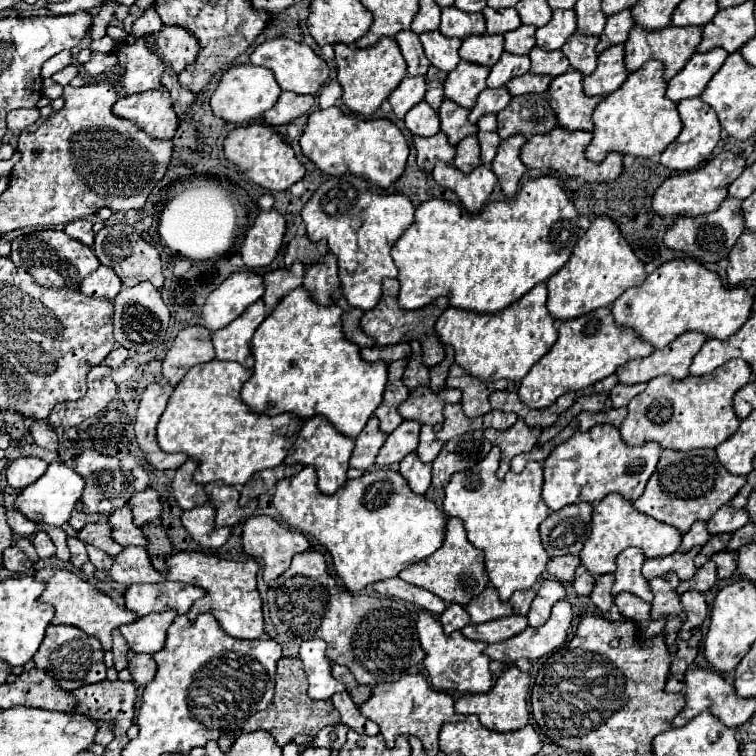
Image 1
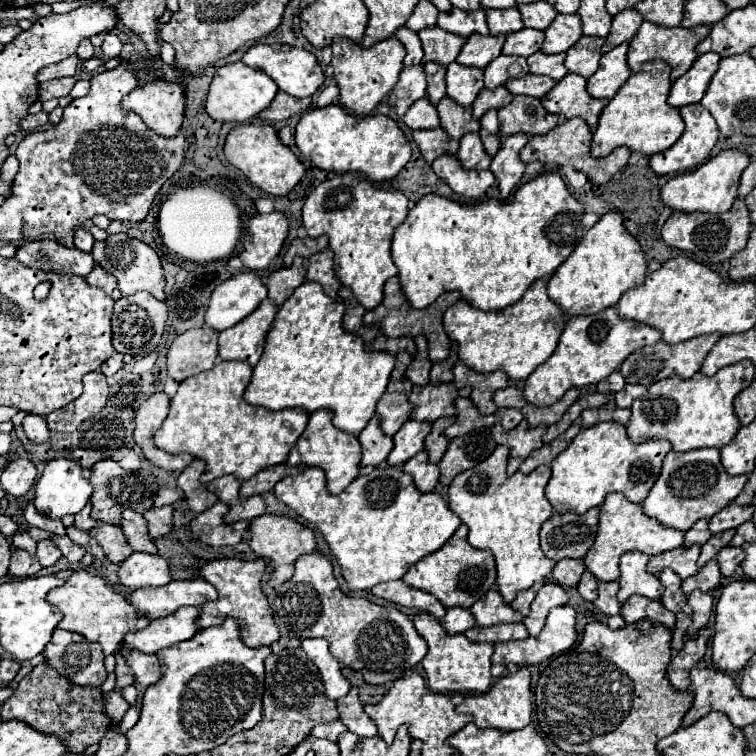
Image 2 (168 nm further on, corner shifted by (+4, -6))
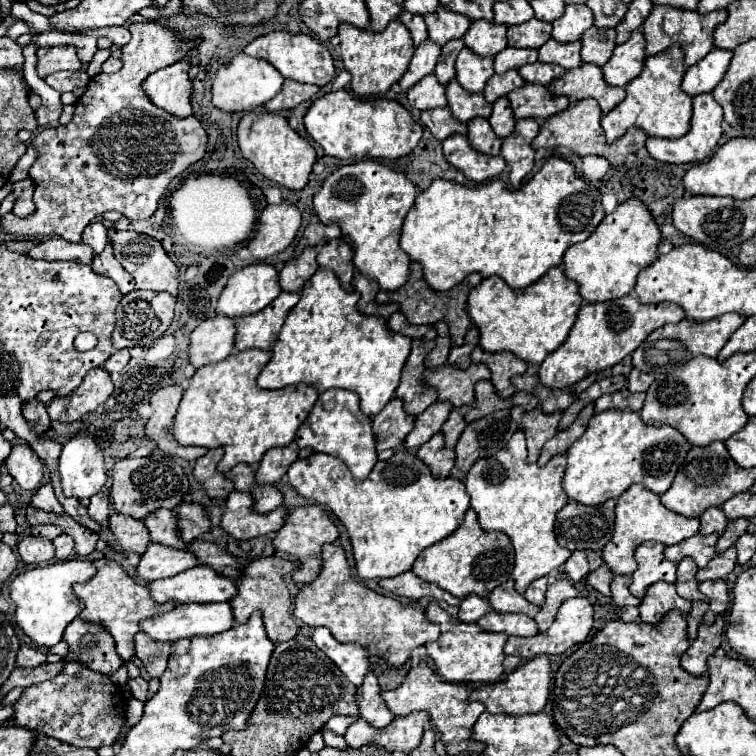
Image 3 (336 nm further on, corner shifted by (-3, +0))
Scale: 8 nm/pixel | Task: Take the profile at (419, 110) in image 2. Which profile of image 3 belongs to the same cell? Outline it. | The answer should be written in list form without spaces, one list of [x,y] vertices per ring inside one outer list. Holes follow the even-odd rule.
[[[434,74],[422,78],[418,86],[412,86],[412,90],[408,90],[406,94],[408,94],[408,104],[416,110],[432,110],[438,106],[446,106],[446,90]]]

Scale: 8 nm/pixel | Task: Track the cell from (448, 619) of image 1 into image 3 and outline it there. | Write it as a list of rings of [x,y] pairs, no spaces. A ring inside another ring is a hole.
[[[466,596],[460,604],[460,612],[458,612],[458,618],[462,622],[476,622],[480,620],[484,614],[492,612],[492,606],[486,598],[480,598],[480,596]]]

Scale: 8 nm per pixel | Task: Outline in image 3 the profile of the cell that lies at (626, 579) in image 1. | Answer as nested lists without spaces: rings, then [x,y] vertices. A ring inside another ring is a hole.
[[[644,542],[636,550],[636,562],[638,570],[632,574],[630,592],[638,598],[644,598],[646,588],[664,580],[664,582],[676,582],[676,562],[668,562],[664,558],[664,544],[660,542]]]

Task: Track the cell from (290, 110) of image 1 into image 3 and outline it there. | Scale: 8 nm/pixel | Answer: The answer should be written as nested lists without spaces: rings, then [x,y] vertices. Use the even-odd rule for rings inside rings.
[[[286,80],[280,94],[276,94],[270,102],[266,102],[266,110],[270,112],[280,112],[280,110],[288,110],[288,108],[294,108],[298,106],[300,102],[306,102],[306,100],[312,100],[318,92],[318,86],[314,84],[302,84],[302,82],[296,82],[296,80]]]

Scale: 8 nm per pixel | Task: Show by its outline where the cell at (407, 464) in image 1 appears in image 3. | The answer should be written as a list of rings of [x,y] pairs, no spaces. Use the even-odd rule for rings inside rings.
[[[440,432],[436,436],[432,436],[424,446],[420,446],[416,454],[420,460],[424,460],[430,466],[432,474],[438,478],[446,478],[450,474],[450,470],[454,468],[456,454],[454,454],[454,450],[446,448],[444,436]]]

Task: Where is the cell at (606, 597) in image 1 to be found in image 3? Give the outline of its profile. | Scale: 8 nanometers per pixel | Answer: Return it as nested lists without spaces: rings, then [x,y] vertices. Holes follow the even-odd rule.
[[[614,576],[612,580],[612,598],[616,602],[616,606],[638,606],[640,600],[636,596],[630,594],[628,586],[630,586],[632,578],[630,576]]]

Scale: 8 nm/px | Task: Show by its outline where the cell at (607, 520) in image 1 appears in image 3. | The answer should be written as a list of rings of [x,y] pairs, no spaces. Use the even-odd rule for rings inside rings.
[[[632,484],[620,498],[616,506],[616,524],[614,524],[614,536],[612,540],[604,546],[602,558],[608,564],[608,568],[614,574],[634,574],[636,570],[636,560],[634,560],[634,550],[646,542],[662,542],[662,544],[678,544],[690,536],[694,536],[700,528],[698,518],[684,518],[682,514],[676,514],[668,510],[662,502],[660,496],[650,492],[644,484]]]

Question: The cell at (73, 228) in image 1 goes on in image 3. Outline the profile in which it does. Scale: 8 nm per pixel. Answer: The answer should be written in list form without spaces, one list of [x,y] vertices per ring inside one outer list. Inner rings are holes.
[[[92,222],[84,232],[82,232],[82,242],[92,246],[96,254],[100,254],[108,242],[106,238],[106,228],[102,222]]]

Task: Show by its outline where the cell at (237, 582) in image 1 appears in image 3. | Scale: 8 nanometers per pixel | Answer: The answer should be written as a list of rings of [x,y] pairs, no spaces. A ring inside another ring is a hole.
[[[278,556],[258,558],[252,564],[248,564],[242,580],[238,582],[238,596],[230,600],[236,624],[244,624],[254,610],[260,610],[262,616],[264,616],[266,634],[274,644],[292,640],[298,634],[298,626],[296,626],[296,622],[292,618],[292,612],[290,612],[292,596],[290,596],[290,590],[288,590],[286,582],[284,582],[284,576],[292,574],[296,568],[298,568],[296,562],[284,560],[284,558],[278,558]]]

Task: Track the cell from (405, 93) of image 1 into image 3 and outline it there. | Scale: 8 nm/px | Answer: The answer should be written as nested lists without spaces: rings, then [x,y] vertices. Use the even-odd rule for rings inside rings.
[[[424,40],[422,44],[418,44],[416,50],[414,50],[414,58],[412,58],[406,74],[400,78],[402,90],[406,92],[406,90],[412,88],[420,78],[432,74],[438,56],[440,56],[440,46],[436,46],[434,42]]]

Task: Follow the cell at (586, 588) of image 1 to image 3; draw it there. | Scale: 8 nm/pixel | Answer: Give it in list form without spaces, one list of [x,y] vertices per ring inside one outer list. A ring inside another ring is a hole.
[[[602,564],[598,570],[594,570],[592,574],[588,574],[590,586],[592,586],[594,590],[602,592],[604,596],[610,596],[610,594],[612,594],[612,592],[610,592],[610,582],[612,582],[612,578],[614,578],[614,574],[612,574],[612,570],[610,570],[606,564]]]

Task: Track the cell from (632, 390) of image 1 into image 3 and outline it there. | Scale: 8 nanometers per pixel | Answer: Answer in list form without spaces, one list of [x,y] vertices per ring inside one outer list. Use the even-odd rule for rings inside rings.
[[[632,368],[630,376],[628,376],[628,390],[630,392],[646,392],[652,382],[654,382],[654,374],[640,372],[640,370]]]

